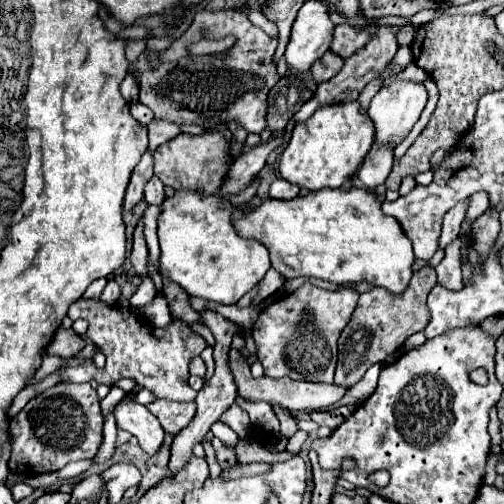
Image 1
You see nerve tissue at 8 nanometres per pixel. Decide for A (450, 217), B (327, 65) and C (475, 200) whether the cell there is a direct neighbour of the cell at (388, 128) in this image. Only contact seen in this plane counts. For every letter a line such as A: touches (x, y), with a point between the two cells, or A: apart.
A: apart
B: apart
C: apart

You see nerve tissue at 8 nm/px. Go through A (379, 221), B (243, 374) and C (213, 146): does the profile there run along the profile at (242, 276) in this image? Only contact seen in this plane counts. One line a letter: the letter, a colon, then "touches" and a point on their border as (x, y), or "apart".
A: touches (249, 238)
B: apart
C: touches (195, 191)

